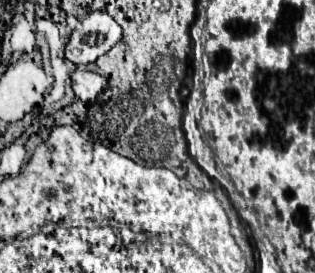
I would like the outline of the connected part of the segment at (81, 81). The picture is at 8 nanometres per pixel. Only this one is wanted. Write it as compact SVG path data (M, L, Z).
M76 68L72 74L72 90L76 94L76 98L80 98L82 102L92 102L102 90L106 88L106 78L88 72L84 68Z

